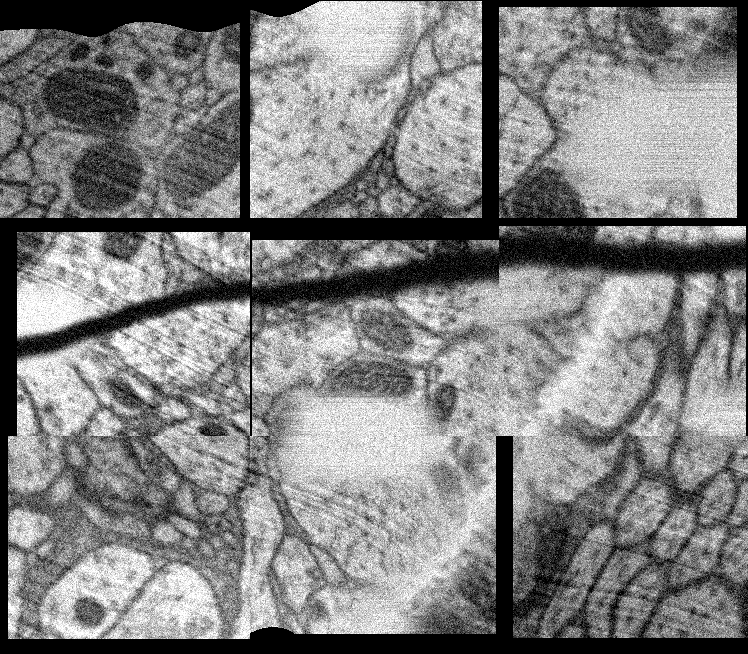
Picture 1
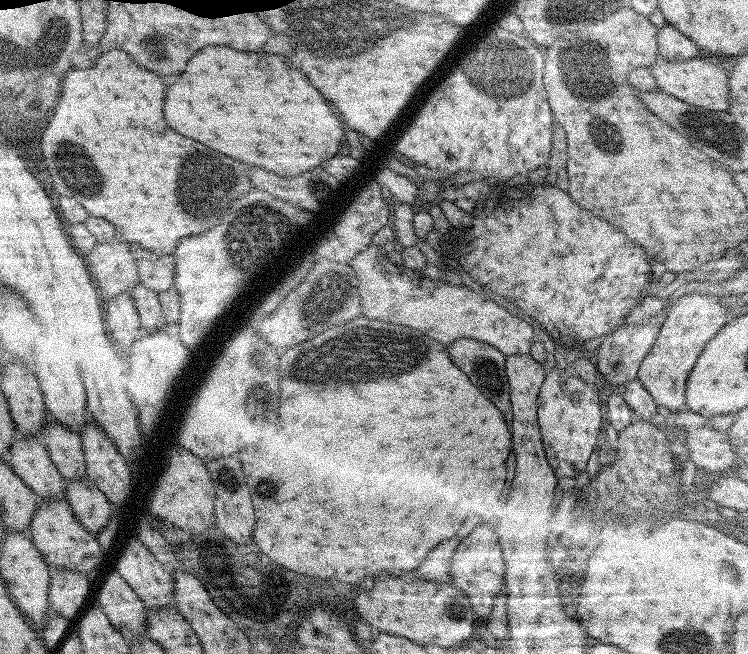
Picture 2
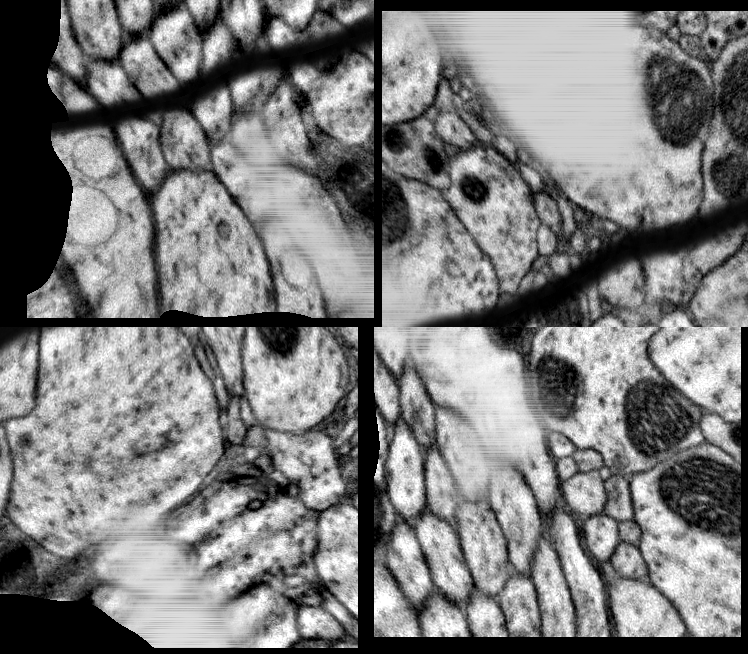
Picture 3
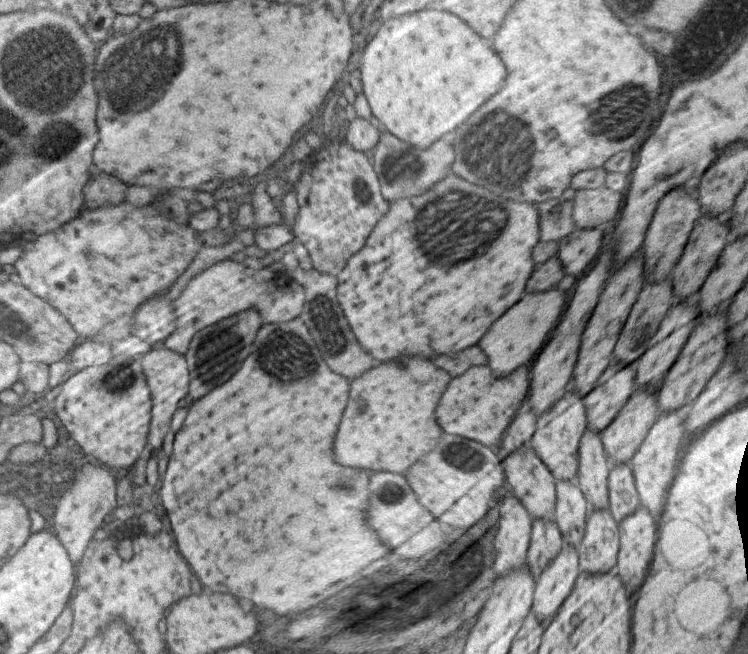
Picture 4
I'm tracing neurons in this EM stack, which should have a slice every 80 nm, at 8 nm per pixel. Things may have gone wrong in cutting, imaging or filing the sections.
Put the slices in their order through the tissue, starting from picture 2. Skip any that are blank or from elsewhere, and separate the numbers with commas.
2, 1, 4, 3

